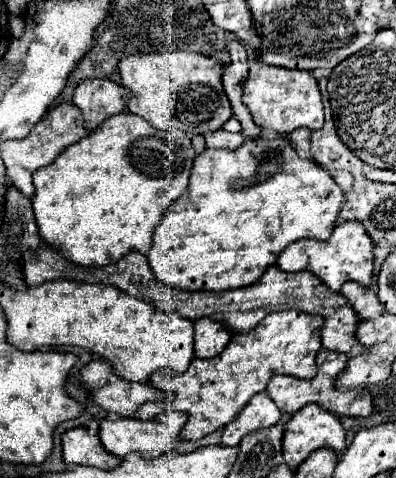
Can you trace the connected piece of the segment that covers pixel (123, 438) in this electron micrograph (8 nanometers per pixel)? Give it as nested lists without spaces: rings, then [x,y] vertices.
[[[166,412],[166,414],[160,414],[148,422],[142,422],[140,418],[112,418],[112,420],[104,418],[100,422],[100,442],[106,452],[112,452],[118,458],[124,458],[132,452],[138,452],[146,460],[158,458],[158,456],[172,450],[172,444],[178,438],[186,420],[188,420],[186,414],[180,414],[180,412]]]

